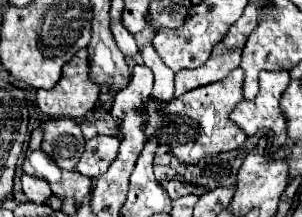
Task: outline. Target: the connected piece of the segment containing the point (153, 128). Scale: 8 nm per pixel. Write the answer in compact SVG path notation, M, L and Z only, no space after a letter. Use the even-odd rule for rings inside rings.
M238 67L222 81L204 85L200 89L192 89L190 93L184 93L182 97L162 105L162 109L158 109L154 101L148 101L150 121L146 125L146 135L148 137L156 135L162 145L170 145L172 153L184 163L198 163L206 155L240 149L242 143L246 141L246 135L234 121L230 121L228 115L236 107L236 103L244 97L242 83L244 71Z

